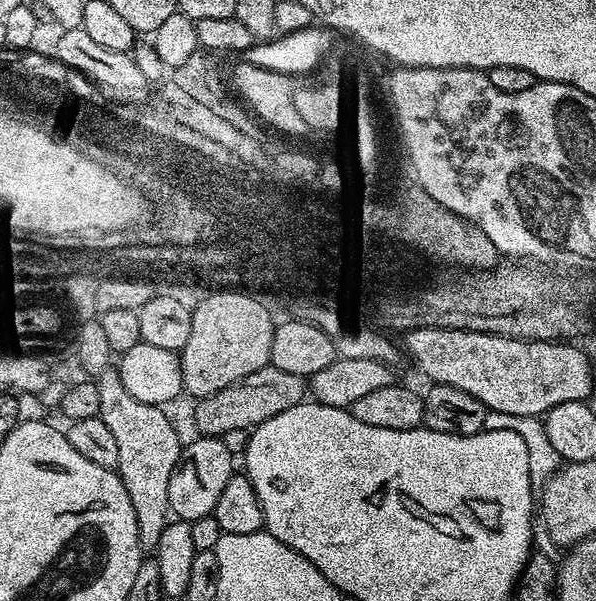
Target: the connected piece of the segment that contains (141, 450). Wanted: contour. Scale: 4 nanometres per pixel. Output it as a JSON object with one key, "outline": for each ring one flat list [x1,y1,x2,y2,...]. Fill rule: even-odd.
{"outline":[[116,369,100,372,95,382,99,389,99,415,103,425,111,429,119,448,119,465,115,470,135,509,142,552,156,552,159,536,171,519,167,485,171,485,171,473,175,473,175,465,181,456,183,439,177,436,172,421,161,412,164,410,158,404,144,403,127,393]]}

